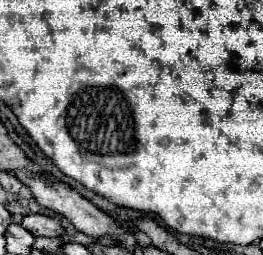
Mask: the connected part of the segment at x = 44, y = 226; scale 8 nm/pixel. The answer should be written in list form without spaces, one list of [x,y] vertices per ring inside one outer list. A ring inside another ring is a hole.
[[[28,214],[28,216],[24,216],[22,226],[34,238],[38,238],[38,236],[52,236],[52,238],[56,238],[56,236],[64,234],[62,224],[58,220],[54,220],[54,218],[50,218],[50,216],[44,216],[44,214]]]

